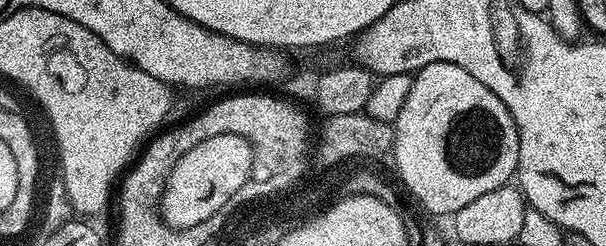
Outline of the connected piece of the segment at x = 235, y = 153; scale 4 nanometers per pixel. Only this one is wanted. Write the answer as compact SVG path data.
M217 134L217 138L205 138L205 142L193 146L193 150L177 162L163 191L161 215L164 224L170 228L187 228L216 219L219 211L234 201L246 180L251 178L253 156L249 141L237 134Z

